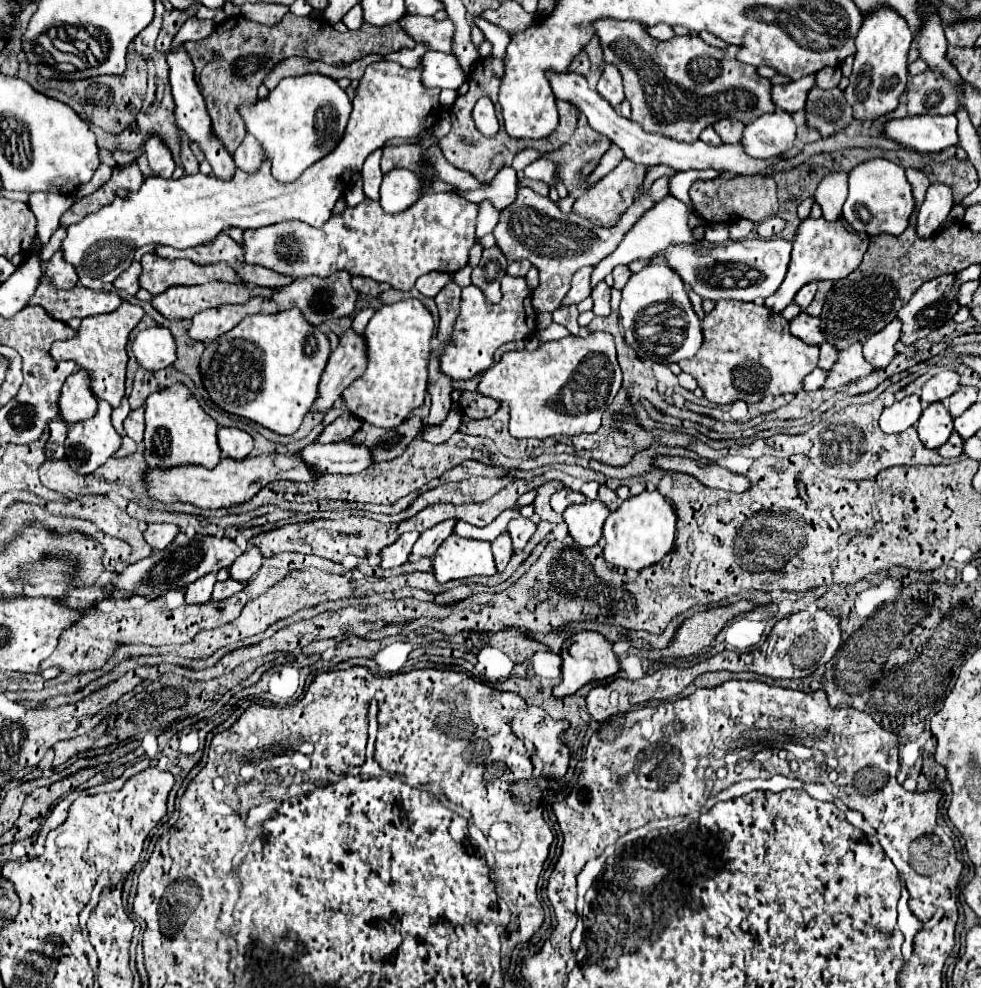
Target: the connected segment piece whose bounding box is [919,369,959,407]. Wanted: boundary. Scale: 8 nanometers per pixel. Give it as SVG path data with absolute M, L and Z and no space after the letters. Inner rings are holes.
M945 369L945 371L937 373L935 377L931 377L931 379L923 385L919 399L921 399L923 407L927 407L927 405L931 405L933 401L943 401L943 399L947 399L951 393L955 393L957 385L959 385L959 375L957 375L955 371L947 371L947 369Z

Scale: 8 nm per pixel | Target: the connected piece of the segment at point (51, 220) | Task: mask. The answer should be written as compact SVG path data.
M31 193L29 195L29 209L37 217L37 237L41 247L49 241L53 231L59 227L59 217L73 205L71 195L59 193Z

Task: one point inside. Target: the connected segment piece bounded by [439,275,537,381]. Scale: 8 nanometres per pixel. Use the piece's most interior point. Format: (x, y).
(480, 329)

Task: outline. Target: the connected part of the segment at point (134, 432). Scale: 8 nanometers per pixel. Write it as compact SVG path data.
M143 407L139 409L133 409L127 419L123 421L123 429L125 429L125 435L131 437L137 445L143 441L143 431L145 431L145 419L143 419Z

